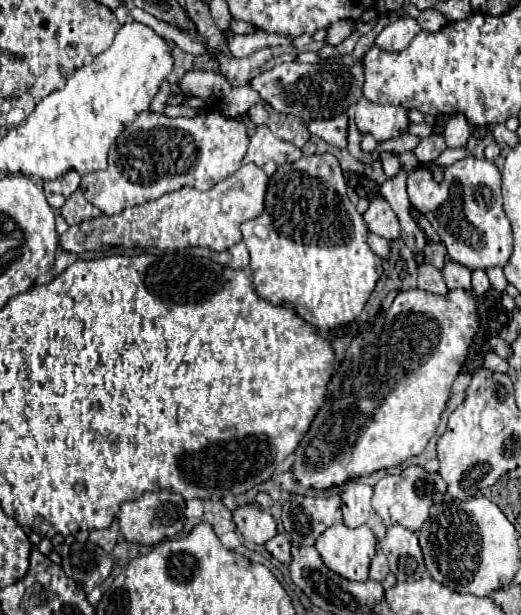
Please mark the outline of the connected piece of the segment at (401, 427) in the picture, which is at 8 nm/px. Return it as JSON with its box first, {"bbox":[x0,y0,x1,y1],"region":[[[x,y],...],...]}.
{"bbox":[294,269,488,489],"region":[[[478,269],[472,271],[472,289],[450,289],[448,295],[434,295],[422,289],[400,291],[384,315],[382,327],[374,327],[352,339],[348,357],[342,359],[328,383],[324,405],[296,449],[294,475],[302,485],[328,489],[332,485],[342,485],[352,477],[400,465],[408,457],[424,451],[440,425],[440,415],[452,395],[452,383],[478,333],[478,299],[484,297],[488,289],[488,277]]]}

